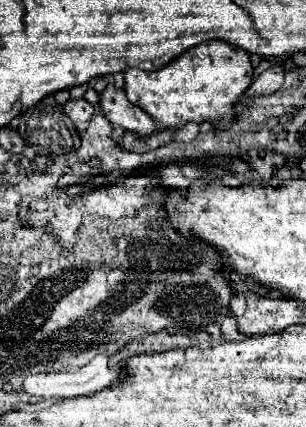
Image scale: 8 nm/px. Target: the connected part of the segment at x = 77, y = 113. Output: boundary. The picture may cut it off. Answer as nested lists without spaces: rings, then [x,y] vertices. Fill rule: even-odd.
[[[85,98],[69,100],[69,102],[65,104],[65,114],[67,114],[75,124],[77,124],[77,122],[87,122],[87,120],[91,120],[93,112],[95,112],[95,106],[89,104]]]

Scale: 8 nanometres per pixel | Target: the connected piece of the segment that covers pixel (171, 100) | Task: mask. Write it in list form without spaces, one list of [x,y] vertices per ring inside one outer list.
[[[211,40],[189,48],[161,70],[155,70],[153,78],[139,68],[125,68],[123,76],[127,98],[151,118],[163,122],[165,128],[181,128],[187,122],[203,120],[227,128],[233,118],[233,104],[241,100],[253,80],[253,66],[245,50],[221,40]]]

